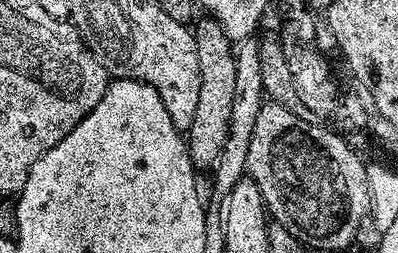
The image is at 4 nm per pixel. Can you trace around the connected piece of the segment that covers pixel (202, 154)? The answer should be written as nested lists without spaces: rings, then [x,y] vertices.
[[[214,18],[200,19],[194,25],[195,45],[201,66],[201,98],[197,100],[197,111],[193,122],[185,130],[187,152],[196,169],[214,169],[229,134],[229,122],[233,114],[233,94],[237,94],[237,62],[235,48],[222,25]]]

